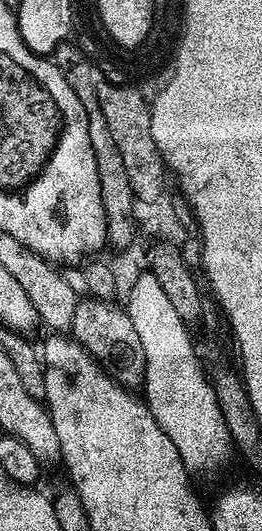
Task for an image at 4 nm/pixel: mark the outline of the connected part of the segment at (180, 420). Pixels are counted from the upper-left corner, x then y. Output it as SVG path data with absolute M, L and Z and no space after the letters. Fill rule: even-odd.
M150 270L142 271L139 274L133 288L126 296L125 309L135 327L145 356L143 398L147 401L150 413L153 414L153 418L156 419L161 430L169 435L173 446L177 447L188 473L196 474L195 472L209 472L215 469L219 462L225 461L228 454L232 453L230 434L202 359L188 334L190 331L180 315L177 314L177 310L170 304L165 290L162 289Z

